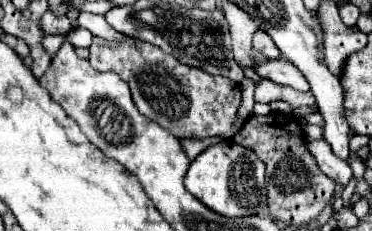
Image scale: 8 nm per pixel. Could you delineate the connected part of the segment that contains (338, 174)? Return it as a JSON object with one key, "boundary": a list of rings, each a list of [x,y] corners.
{"boundary":[[[303,139],[303,141],[305,141],[305,149],[309,149],[309,153],[311,153],[311,155],[315,157],[315,161],[317,161],[319,169],[321,169],[329,179],[333,179],[333,181],[337,181],[337,183],[343,183],[343,185],[351,179],[353,171],[351,171],[351,167],[349,167],[349,163],[343,161],[343,159],[339,159],[339,157],[333,153],[333,149],[331,149],[329,143],[325,143],[323,139],[319,139],[319,141]]]}

